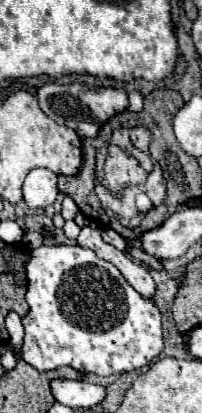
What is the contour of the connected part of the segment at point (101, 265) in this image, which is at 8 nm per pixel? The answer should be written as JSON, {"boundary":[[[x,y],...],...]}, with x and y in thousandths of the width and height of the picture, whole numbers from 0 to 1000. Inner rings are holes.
{"boundary":[[[208,593],[158,608],[158,622],[129,642],[139,709],[129,729],[149,738],[119,782],[119,840],[99,864],[188,898],[248,898],[302,886],[347,886],[411,903],[475,903],[485,910],[545,910],[733,884],[812,845],[792,753],[762,729],[713,724],[673,709],[594,656],[475,622],[465,608],[396,593]]]}

